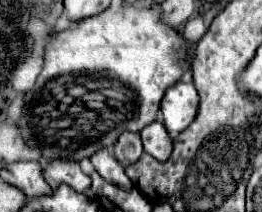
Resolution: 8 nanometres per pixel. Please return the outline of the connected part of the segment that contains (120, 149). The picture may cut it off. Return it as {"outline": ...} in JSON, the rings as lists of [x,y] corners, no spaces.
{"outline":[[[123,132],[113,146],[113,154],[123,166],[129,166],[129,164],[137,162],[139,156],[143,154],[139,132]]]}

